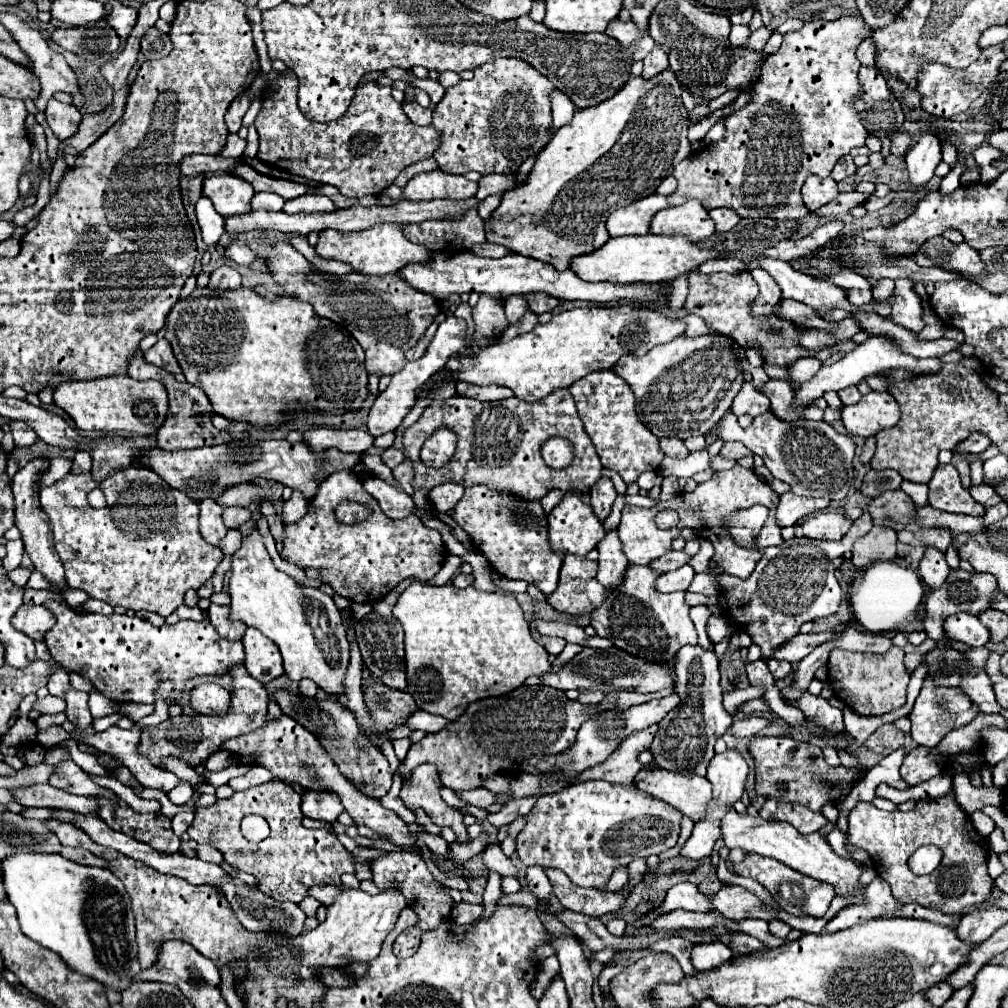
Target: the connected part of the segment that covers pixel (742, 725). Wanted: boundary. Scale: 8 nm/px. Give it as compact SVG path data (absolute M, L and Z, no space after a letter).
M756 715L742 717L742 719L736 719L732 723L732 727L728 729L728 733L734 735L734 737L752 737L752 735L760 733L768 723L770 721L766 717L756 717Z

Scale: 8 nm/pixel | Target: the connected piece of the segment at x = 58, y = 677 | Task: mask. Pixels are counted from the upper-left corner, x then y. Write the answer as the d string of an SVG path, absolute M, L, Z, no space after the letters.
M56 669L56 671L50 675L50 681L48 681L48 691L50 691L50 695L64 699L64 693L66 693L68 689L70 689L68 673L66 673L64 669Z

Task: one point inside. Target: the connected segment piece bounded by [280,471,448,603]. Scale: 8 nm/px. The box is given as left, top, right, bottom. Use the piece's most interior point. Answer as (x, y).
(364, 562)

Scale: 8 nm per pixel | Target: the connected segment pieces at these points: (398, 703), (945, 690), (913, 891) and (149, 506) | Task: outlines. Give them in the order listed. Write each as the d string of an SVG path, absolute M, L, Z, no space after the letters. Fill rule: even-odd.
M370 677L370 681L372 685L364 689L364 701L376 723L376 729L384 739L388 739L386 733L392 729L390 725L402 725L418 707L412 701L410 693L396 693L380 685L380 681L376 681L374 677Z
M930 677L924 679L922 683L922 691L916 699L916 705L912 709L912 713L908 715L912 721L912 729L910 729L910 737L924 747L936 747L946 733L960 729L964 725L968 725L976 715L980 713L980 709L970 701L970 697L960 689L960 687L944 687L944 685L936 685Z
M954 789L938 799L918 801L908 813L880 811L872 803L856 803L848 813L848 839L860 849L866 849L874 861L876 873L890 883L892 895L904 903L920 903L928 909L940 909L944 913L958 913L964 907L984 903L992 895L994 881L988 875L988 837L982 837L972 827L970 817L960 809L954 797ZM920 845L936 845L942 849L942 867L934 873L918 877L908 869L908 853L914 853Z
M128 467L116 471L102 483L92 481L92 475L66 475L50 487L40 491L42 511L48 515L54 547L64 565L64 577L68 587L86 591L92 599L106 601L112 607L124 607L132 611L154 611L168 617L184 601L188 589L202 587L214 573L216 565L222 561L224 553L206 541L198 533L198 503L186 493L172 489L160 475L146 467ZM100 487L106 495L110 507L92 509L88 503L88 493Z

